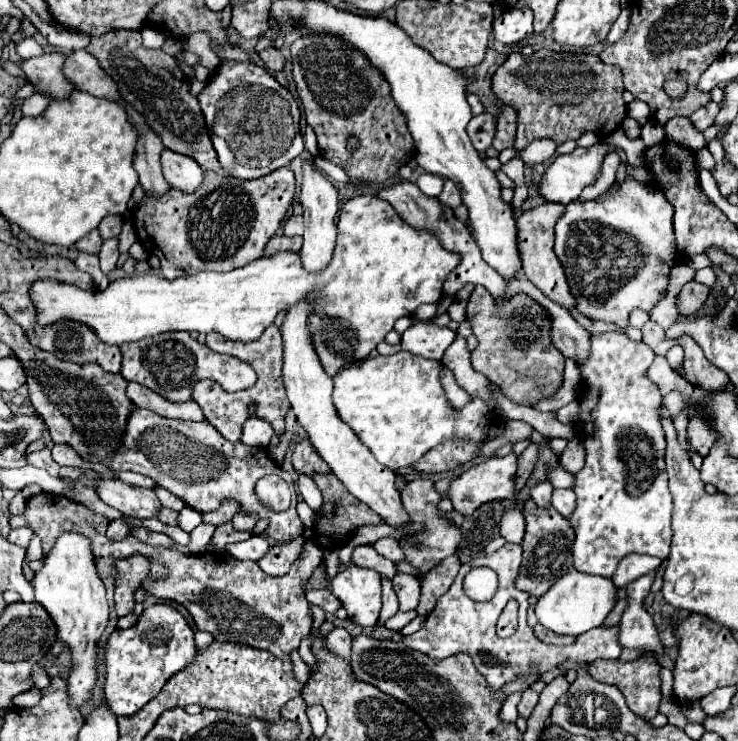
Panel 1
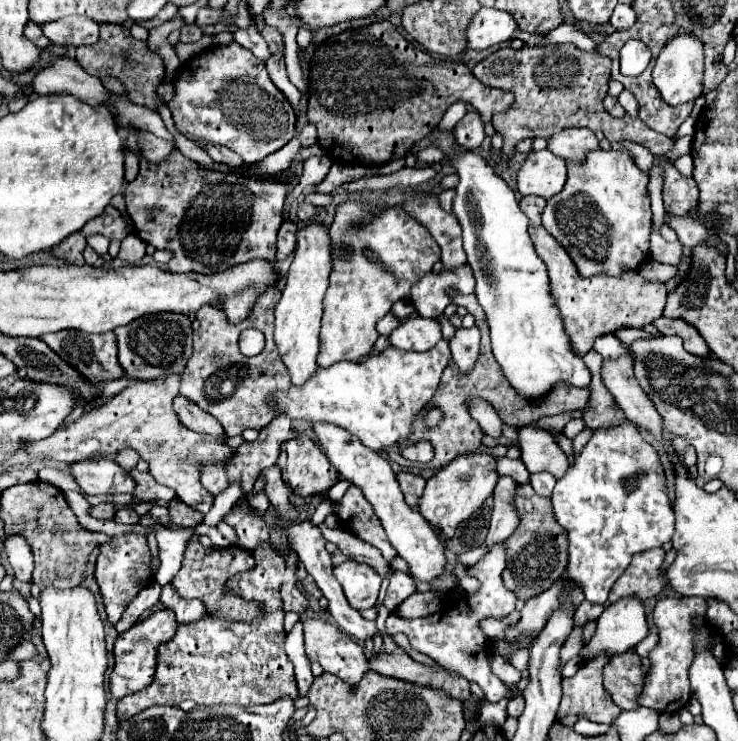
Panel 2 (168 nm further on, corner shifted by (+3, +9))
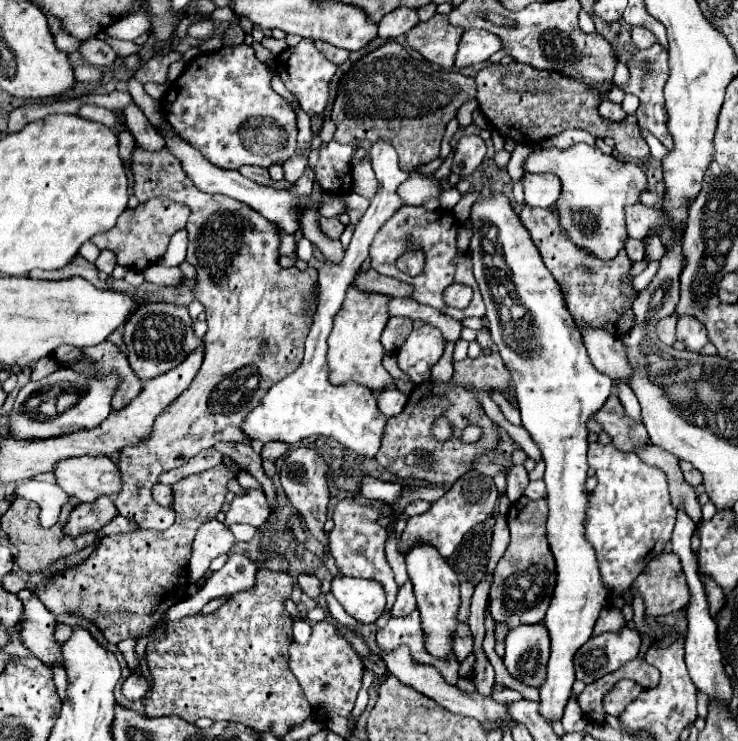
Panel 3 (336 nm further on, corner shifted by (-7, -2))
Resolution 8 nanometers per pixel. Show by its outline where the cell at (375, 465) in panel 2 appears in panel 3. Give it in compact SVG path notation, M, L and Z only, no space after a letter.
M420 544L412 548L412 552L406 556L406 564L408 564L408 576L414 584L414 596L418 602L424 646L434 658L446 660L454 652L452 634L458 628L458 608L460 608L458 576L448 566L448 562L436 552L436 548L430 548L430 544Z

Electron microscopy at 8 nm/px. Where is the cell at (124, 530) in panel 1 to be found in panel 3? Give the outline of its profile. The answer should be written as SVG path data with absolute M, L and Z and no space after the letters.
M100 496L94 502L82 502L72 508L68 522L64 524L66 536L80 536L84 532L98 532L116 516L116 506L108 496Z

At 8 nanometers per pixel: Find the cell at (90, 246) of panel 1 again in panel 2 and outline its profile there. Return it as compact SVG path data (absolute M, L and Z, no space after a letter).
M78 231L78 233L66 237L66 241L58 243L52 251L54 251L54 255L62 255L64 259L68 259L70 263L84 265L84 259L82 259L84 247L86 247L86 237Z

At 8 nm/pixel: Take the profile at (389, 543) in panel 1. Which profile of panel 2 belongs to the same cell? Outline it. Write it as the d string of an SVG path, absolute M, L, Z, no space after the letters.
M354 485L348 487L342 501L338 501L338 503L332 503L330 499L322 501L316 507L314 515L310 517L310 523L320 525L328 513L338 515L340 525L346 531L354 533L358 539L362 539L362 541L374 545L376 549L380 549L380 553L386 557L386 561L390 561L396 555L396 549L386 539L382 523L378 521L378 517L370 509L370 503L362 497L362 491L358 491Z

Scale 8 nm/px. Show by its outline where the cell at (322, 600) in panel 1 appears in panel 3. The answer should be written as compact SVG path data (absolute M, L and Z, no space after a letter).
M300 574L296 580L298 580L298 586L302 588L302 592L306 592L310 598L318 598L320 596L320 580L316 576Z

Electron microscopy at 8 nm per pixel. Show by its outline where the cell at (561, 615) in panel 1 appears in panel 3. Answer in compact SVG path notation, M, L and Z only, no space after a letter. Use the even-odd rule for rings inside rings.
M526 624L520 628L514 628L506 636L506 654L504 654L504 666L506 670L522 680L526 686L540 688L546 680L546 664L548 664L550 648L548 648L548 632L544 632L542 624ZM532 652L538 652L538 670L536 674L528 674L522 670L522 664L530 658Z

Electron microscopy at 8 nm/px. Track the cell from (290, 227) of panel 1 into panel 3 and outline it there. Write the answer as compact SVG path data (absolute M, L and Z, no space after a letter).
M320 218L320 228L322 228L322 232L328 238L340 240L340 236L342 236L342 232L344 232L346 226L340 220L336 220L336 218Z

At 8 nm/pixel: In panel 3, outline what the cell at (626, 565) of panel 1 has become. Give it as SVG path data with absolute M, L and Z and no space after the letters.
M662 552L652 558L636 578L632 590L642 594L646 616L666 616L690 602L690 590L676 554Z

